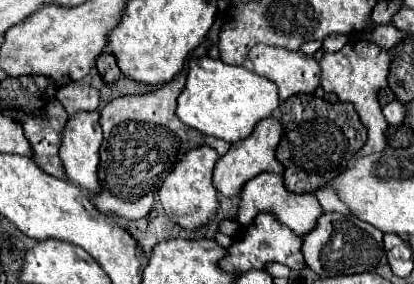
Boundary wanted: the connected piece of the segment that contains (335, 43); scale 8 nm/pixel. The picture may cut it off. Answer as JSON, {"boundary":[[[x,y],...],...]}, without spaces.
{"boundary":[[[331,35],[323,39],[323,51],[339,51],[347,43],[347,35]]]}

